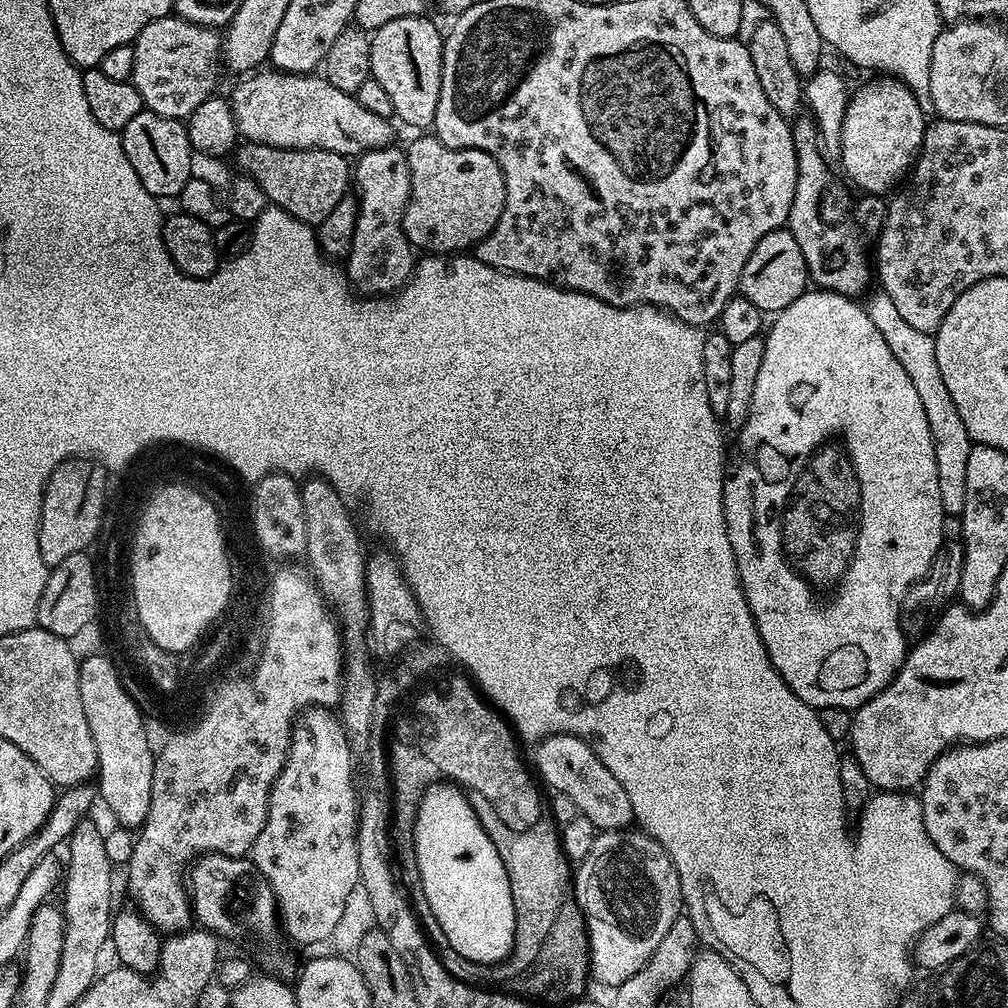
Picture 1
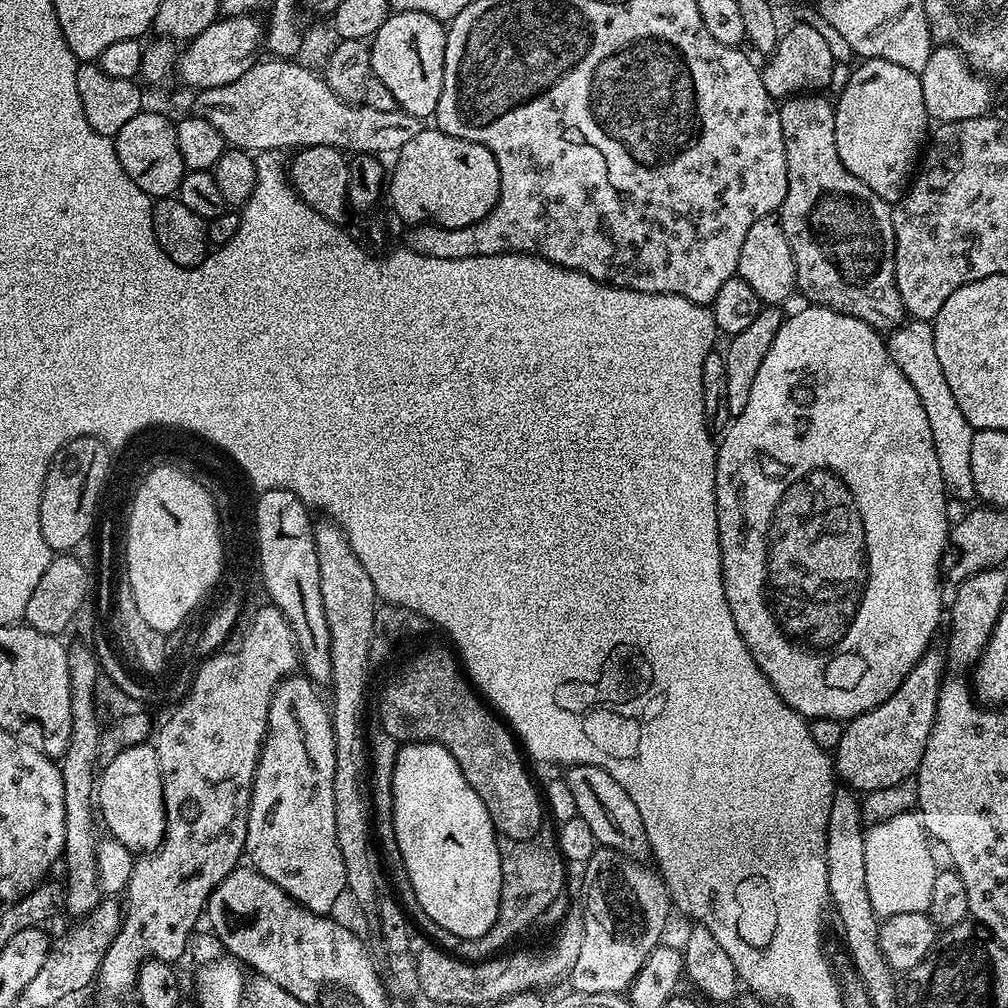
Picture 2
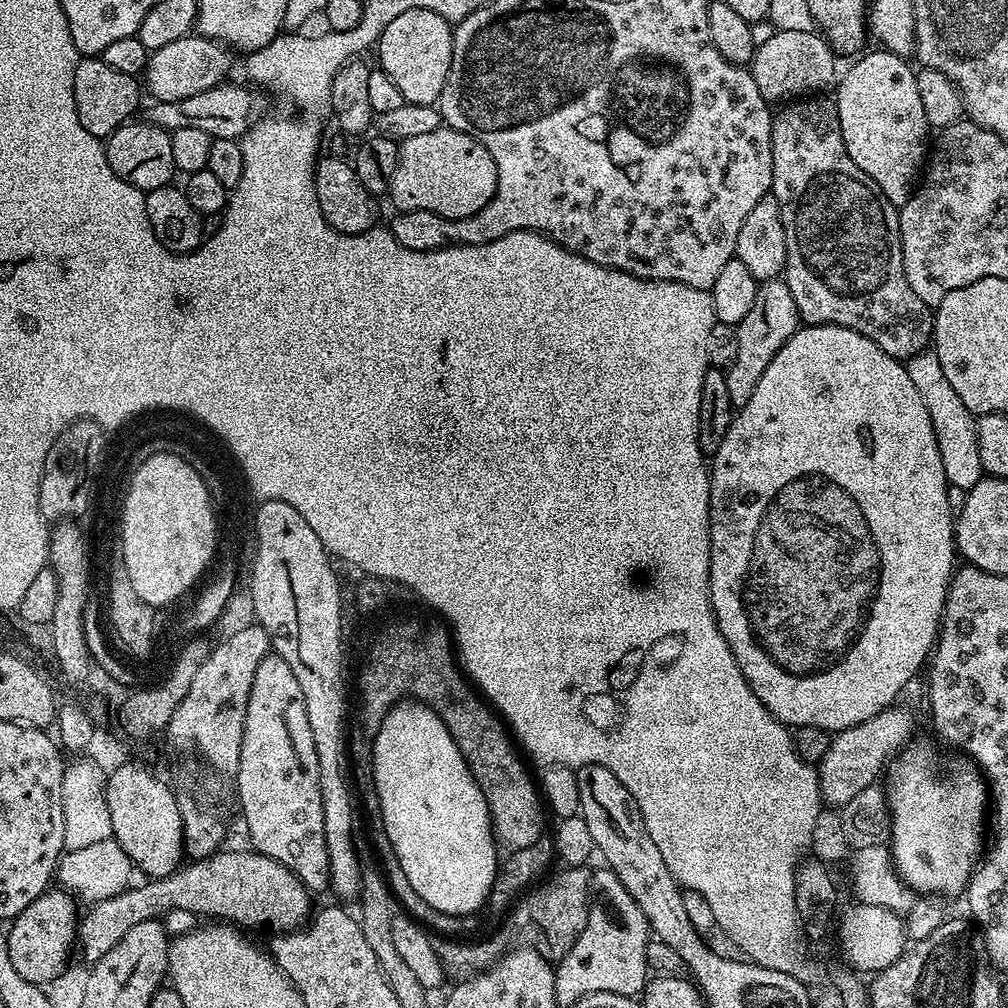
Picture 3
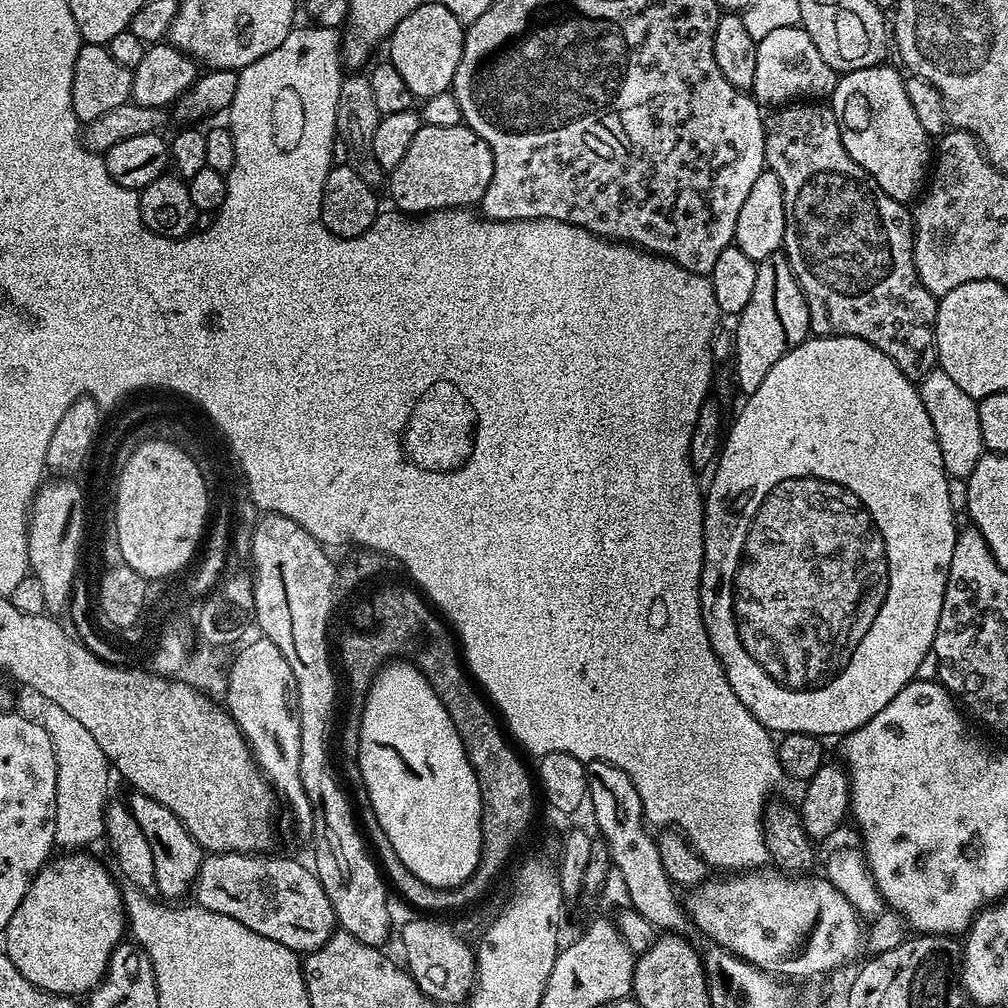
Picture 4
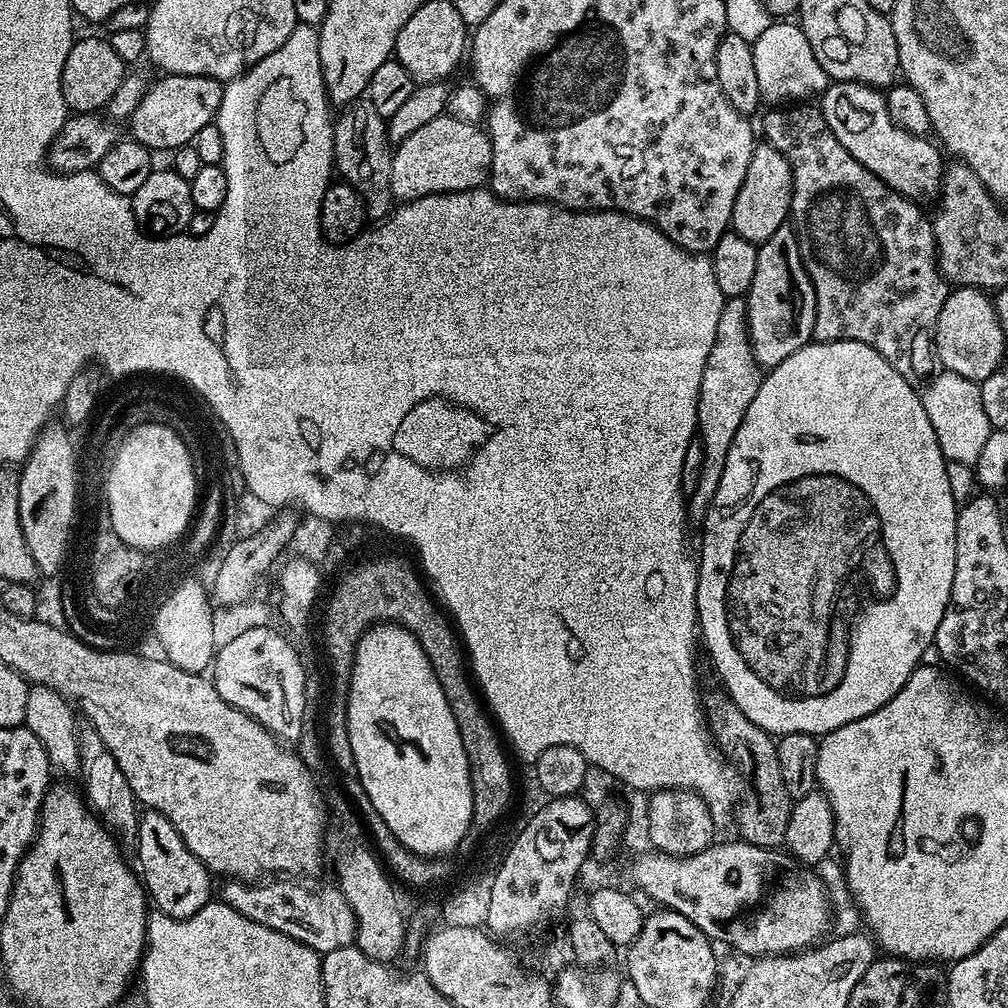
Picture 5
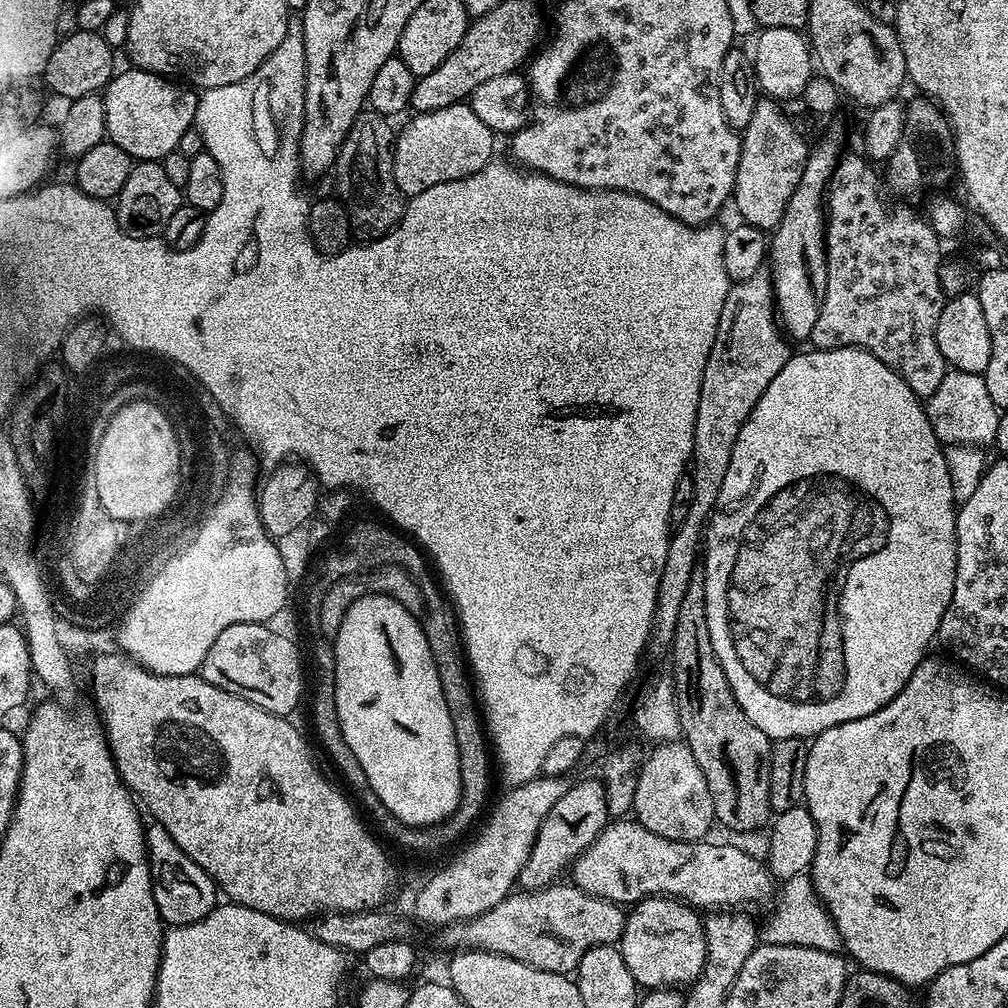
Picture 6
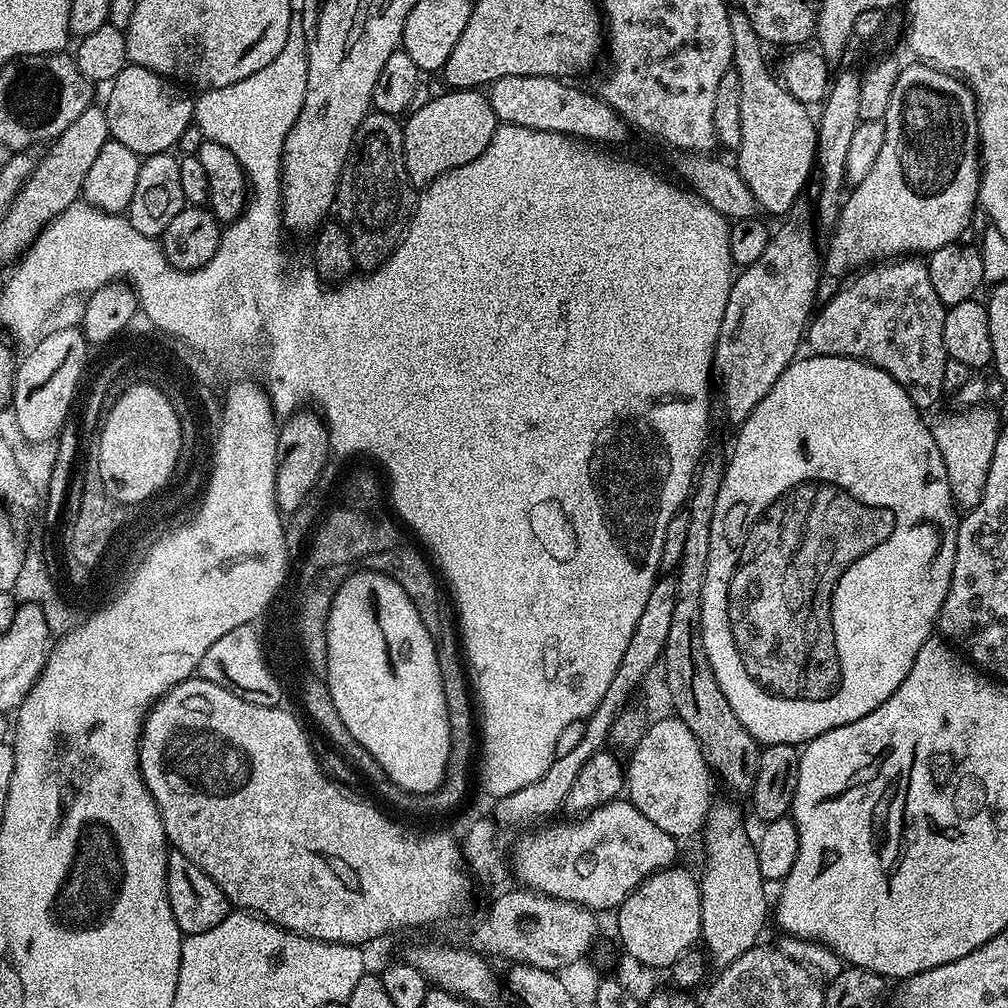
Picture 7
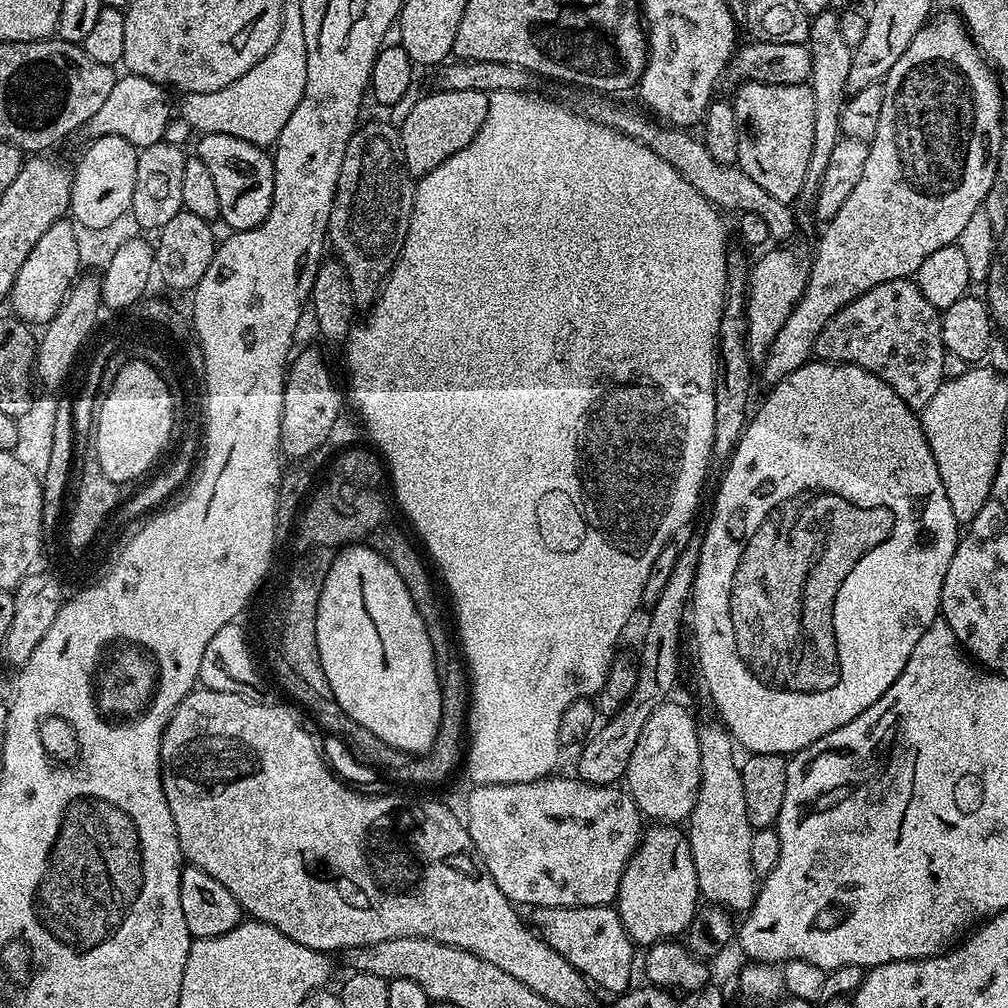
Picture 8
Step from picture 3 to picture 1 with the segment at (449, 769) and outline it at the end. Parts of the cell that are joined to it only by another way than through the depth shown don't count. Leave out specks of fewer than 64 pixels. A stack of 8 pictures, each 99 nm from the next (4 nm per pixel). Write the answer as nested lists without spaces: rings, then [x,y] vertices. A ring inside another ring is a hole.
[[[433,783],[416,805],[416,825],[412,837],[422,900],[428,903],[425,904],[427,911],[438,918],[438,926],[442,926],[446,934],[447,947],[470,962],[483,964],[496,960],[496,956],[504,956],[504,948],[508,948],[508,940],[512,940],[516,911],[510,894],[510,878],[506,874],[506,866],[502,866],[500,851],[494,842],[490,842],[490,834],[486,834],[482,822],[478,822],[467,795],[455,783],[440,783]]]

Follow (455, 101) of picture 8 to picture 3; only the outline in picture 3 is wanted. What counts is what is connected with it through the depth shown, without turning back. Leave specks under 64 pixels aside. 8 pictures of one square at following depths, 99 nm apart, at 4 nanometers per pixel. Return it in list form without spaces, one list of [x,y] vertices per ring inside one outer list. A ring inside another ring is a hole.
[[[441,126],[438,130],[430,130],[430,134],[418,134],[418,138],[410,138],[400,144],[400,157],[394,170],[390,197],[393,209],[402,212],[430,210],[430,214],[438,214],[447,220],[461,220],[470,214],[478,214],[478,210],[490,202],[497,182],[498,174],[494,158],[490,158],[490,150],[486,150],[486,146],[470,134]]]

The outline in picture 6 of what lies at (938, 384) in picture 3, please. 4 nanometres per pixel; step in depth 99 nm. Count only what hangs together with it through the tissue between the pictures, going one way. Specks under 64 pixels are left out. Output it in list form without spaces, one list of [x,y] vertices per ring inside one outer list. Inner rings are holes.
[[[945,371],[938,390],[927,397],[926,411],[934,434],[944,446],[995,445],[1001,409],[986,390],[986,382],[979,372]]]

